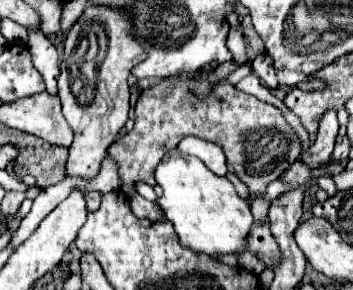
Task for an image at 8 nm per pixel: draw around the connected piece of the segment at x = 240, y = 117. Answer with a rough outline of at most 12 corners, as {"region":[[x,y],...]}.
{"region":[[199,76],[141,92],[133,130],[113,142],[121,192],[155,186],[185,136],[223,148],[249,188],[301,154],[279,108]]}

